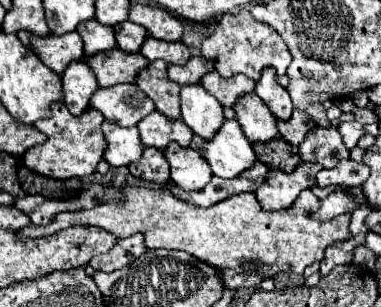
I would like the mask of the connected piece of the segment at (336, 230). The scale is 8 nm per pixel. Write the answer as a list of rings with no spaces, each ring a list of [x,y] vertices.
[[[126,187],[124,189],[126,201],[124,203],[102,203],[94,209],[86,211],[74,211],[74,213],[58,213],[54,221],[48,227],[36,227],[28,225],[22,229],[20,235],[26,237],[40,237],[40,235],[52,235],[66,227],[74,225],[96,225],[102,227],[116,237],[124,239],[134,233],[144,231],[146,233],[146,247],[148,249],[180,249],[196,259],[204,259],[208,265],[216,265],[224,273],[224,283],[230,287],[234,285],[234,277],[226,269],[236,269],[234,263],[246,263],[238,265],[248,269],[248,263],[274,263],[278,261],[278,271],[294,271],[304,273],[304,269],[312,263],[320,263],[324,259],[326,247],[346,241],[352,237],[350,233],[350,213],[338,215],[330,221],[312,219],[312,211],[320,209],[320,199],[310,191],[302,191],[302,195],[296,199],[296,203],[284,211],[262,211],[258,199],[254,193],[240,193],[230,199],[224,199],[212,207],[196,207],[188,205],[180,199],[176,199],[166,189],[148,189],[148,187]]]

